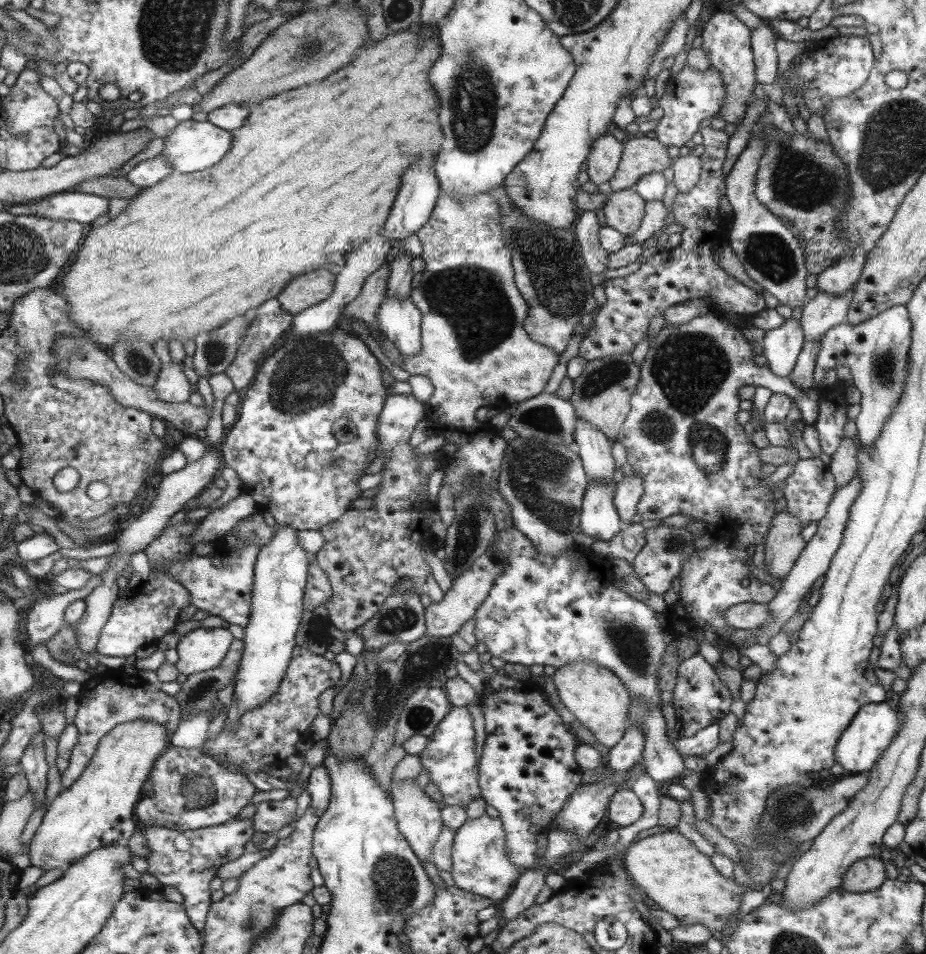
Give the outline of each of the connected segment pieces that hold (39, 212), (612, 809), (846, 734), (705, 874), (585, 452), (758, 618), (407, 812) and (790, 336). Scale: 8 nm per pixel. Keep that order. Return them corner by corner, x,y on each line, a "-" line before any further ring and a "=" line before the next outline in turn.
68,191
53,194
47,199
29,205
6,204
7,211
13,215
33,215
51,220
75,220
81,224
92,224
103,214
109,212
109,200
92,194
=
628,788
613,792
606,808
607,818
617,829
635,823
643,813
641,801
=
887,702
867,704
851,720
851,724
839,737
835,748
835,762
845,770
846,774
858,774
872,768
883,752
889,747
897,733
895,712
887,708
=
669,829
641,839
637,838
619,858
626,873
631,876
633,884
637,886
638,891
643,892
646,902
675,916
680,925
701,924
710,932
723,932
727,920
733,915
738,916
738,907
741,906
743,896
741,885
735,882
733,877
727,878
719,873
711,864
710,858
699,852
691,841
680,833
=
576,418
574,449
581,457
591,482
612,482
615,463
611,457
611,440
603,436
593,424
=
755,602
736,604
725,612
729,630
751,630
770,622
770,610
766,604
=
397,780
390,784
390,799
393,801
394,817
397,818
398,831
408,841
410,847
418,855
419,860
430,859
434,845
438,842
438,836
442,832
442,822
439,820
437,803
425,796
415,782
411,780
=
793,318
785,319
781,326
767,330
760,343
761,354
768,362
767,368
775,376
789,376
803,343
801,324

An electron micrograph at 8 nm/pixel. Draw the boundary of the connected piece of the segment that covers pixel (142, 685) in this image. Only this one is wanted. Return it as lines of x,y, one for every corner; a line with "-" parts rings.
107,669
100,674
92,673
91,678
83,684
82,692
77,696
77,700
79,706
73,724
78,729
79,736
72,750
69,765
61,774
62,790
71,788
81,778
81,775
92,763
93,757
97,755
97,749
99,749
99,744
103,741
103,738
111,733
116,726
135,721
151,721
155,724
161,724
163,728
166,728
167,739
170,740
179,723
179,707
177,707
177,702
173,697
160,692
156,686
143,682
137,673
129,675
123,669

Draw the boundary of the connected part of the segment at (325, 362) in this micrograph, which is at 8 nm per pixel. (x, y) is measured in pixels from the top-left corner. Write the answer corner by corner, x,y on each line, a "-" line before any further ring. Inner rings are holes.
336,327
330,331
311,334
307,338
283,342
283,346
277,348
277,356
273,352
271,356
263,358
255,371
251,384
240,393
236,418
229,432
225,434
224,442
220,447
224,467
231,468
237,474
243,483
242,492
248,494
256,502
257,511
269,512
273,516
276,526
290,526
298,531
318,531
321,527
334,523
343,515
343,512
349,510
349,504
360,497
362,491
357,486
357,482
361,476
364,476
363,470
375,460
378,418
382,412
381,408
384,407
383,402
386,402
385,396
387,396
385,386
383,386
385,381
386,378
381,378
377,359
373,358
367,345
345,327
-
334,420
351,420
355,426
356,437
351,440
333,437
331,426
333,426

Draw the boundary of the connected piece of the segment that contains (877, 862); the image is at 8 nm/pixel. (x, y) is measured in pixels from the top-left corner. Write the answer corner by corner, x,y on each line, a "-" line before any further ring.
879,857
856,860
842,876
841,887
847,892
874,891
885,880
885,868

